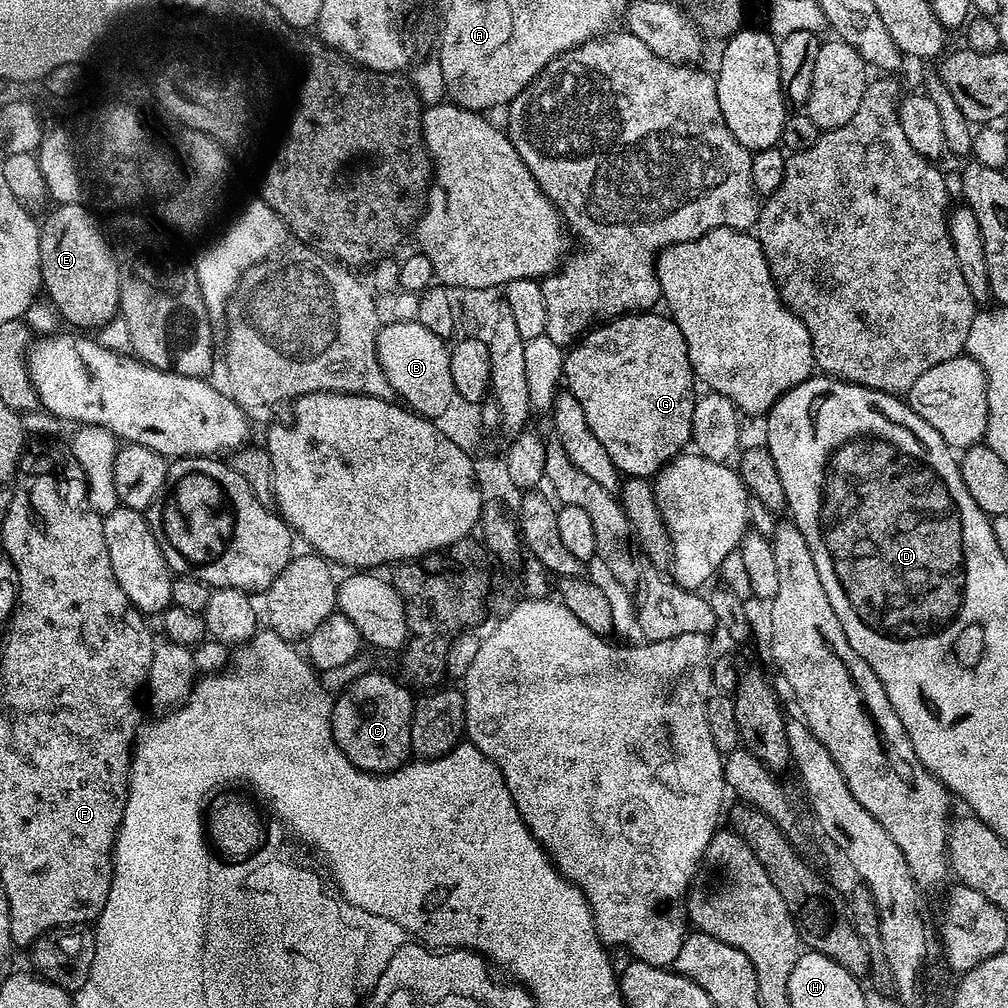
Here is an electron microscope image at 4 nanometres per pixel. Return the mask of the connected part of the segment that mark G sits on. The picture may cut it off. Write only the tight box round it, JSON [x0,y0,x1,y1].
[562,310,696,477]

